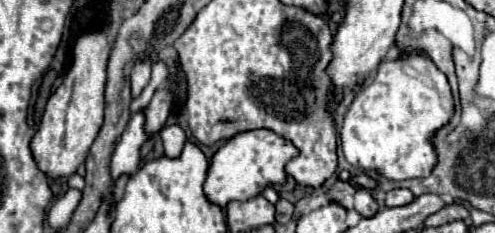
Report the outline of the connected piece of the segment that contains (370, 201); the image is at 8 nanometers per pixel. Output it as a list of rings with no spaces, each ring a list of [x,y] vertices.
[[[357,188],[357,194],[355,194],[355,208],[361,216],[373,216],[377,210],[379,210],[379,204],[377,200],[373,198],[373,194],[365,188]]]

